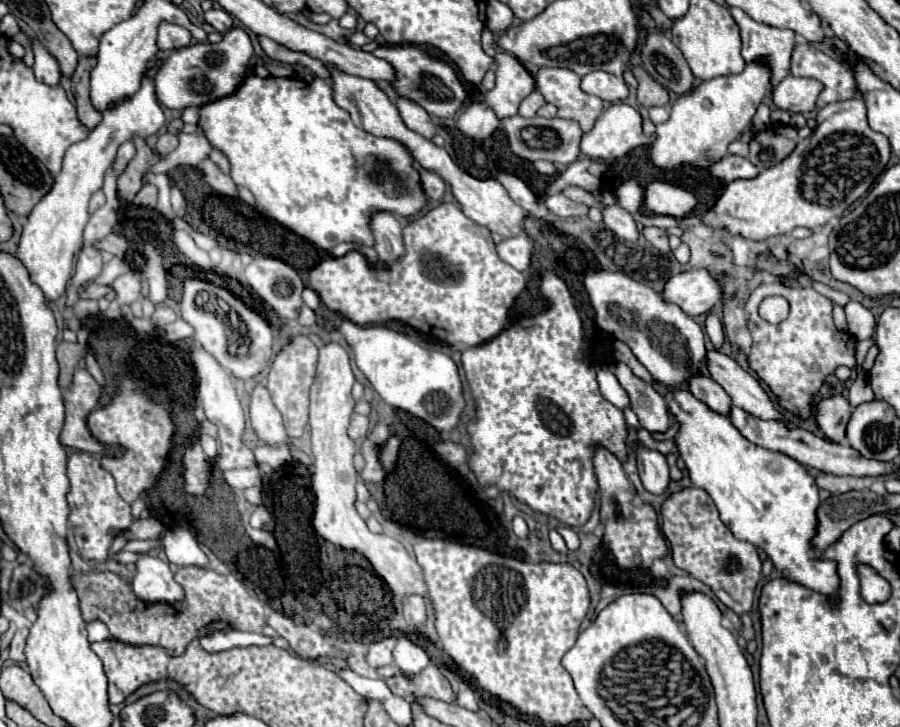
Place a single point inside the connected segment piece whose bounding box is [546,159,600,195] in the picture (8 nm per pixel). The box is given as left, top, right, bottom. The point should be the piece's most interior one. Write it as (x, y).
(577, 174)

